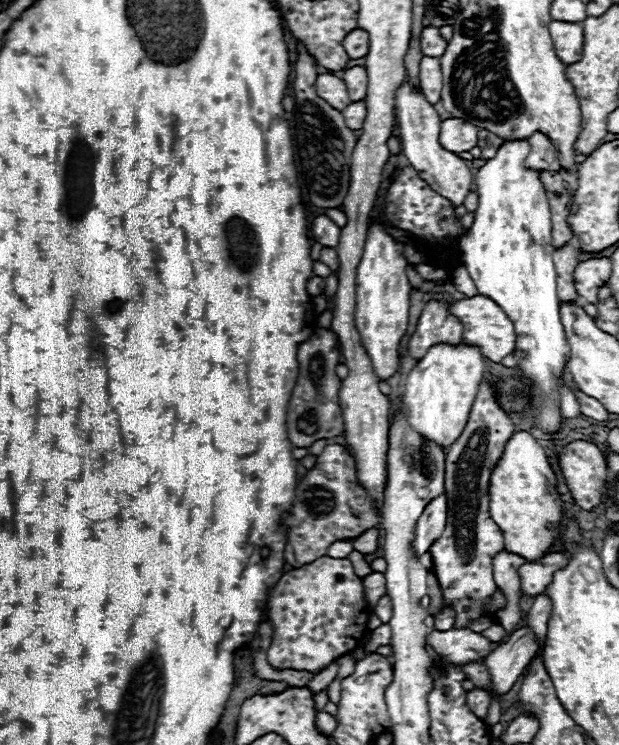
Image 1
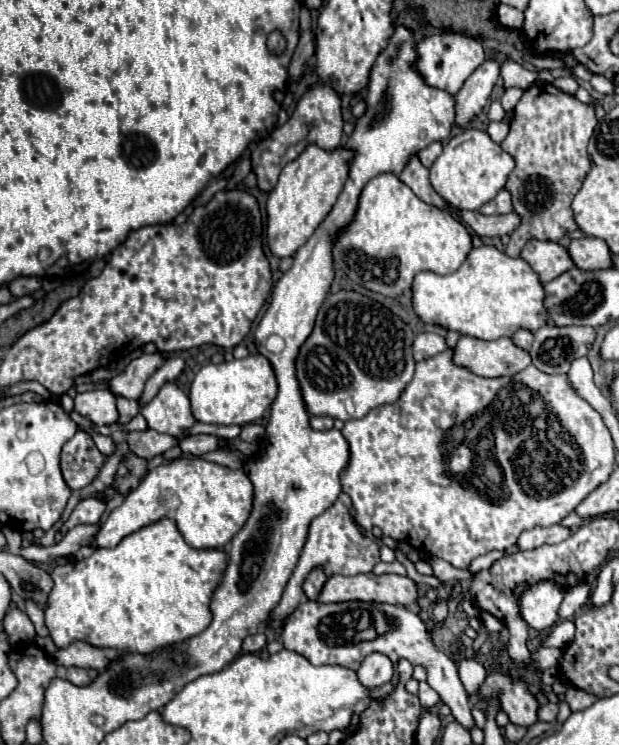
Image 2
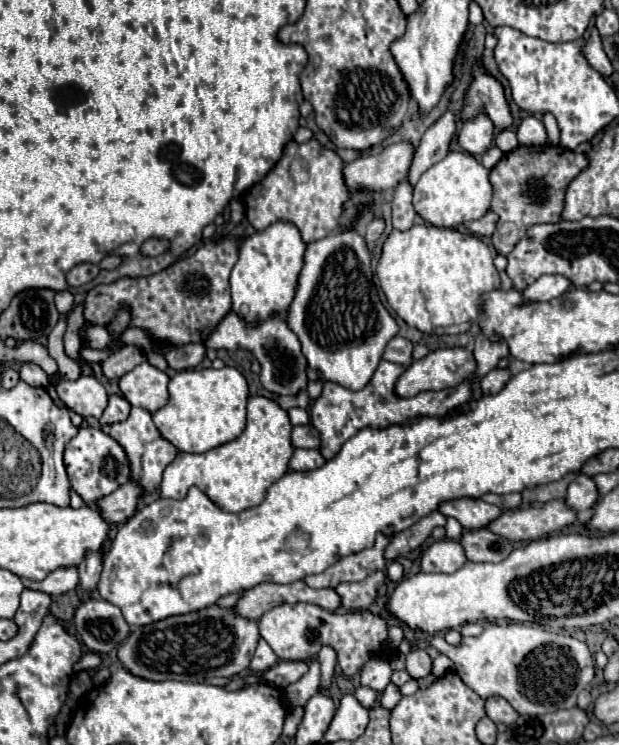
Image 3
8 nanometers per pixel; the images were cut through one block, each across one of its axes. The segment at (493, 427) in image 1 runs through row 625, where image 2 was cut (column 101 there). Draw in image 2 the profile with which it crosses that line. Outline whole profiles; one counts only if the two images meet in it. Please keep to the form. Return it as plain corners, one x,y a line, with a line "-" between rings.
78,430
62,448
62,476
70,490
88,486
104,466
104,456
98,452
92,436

